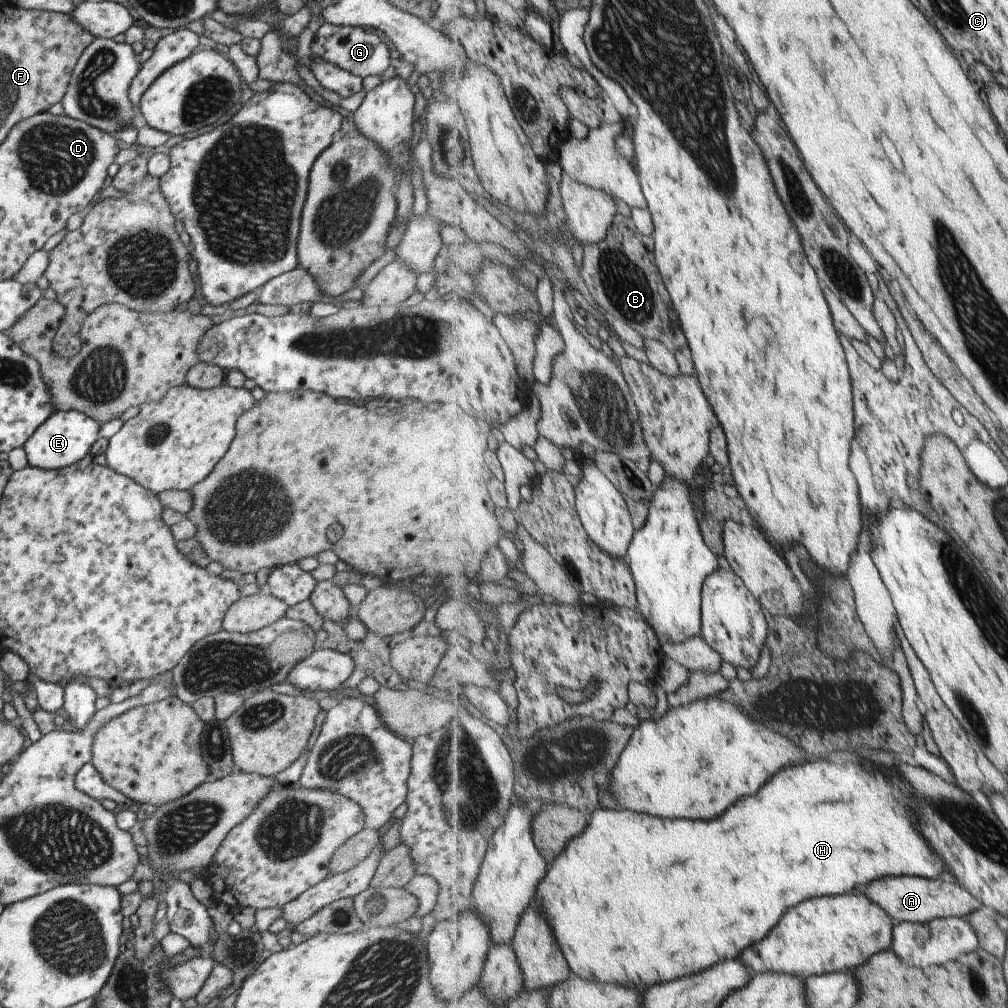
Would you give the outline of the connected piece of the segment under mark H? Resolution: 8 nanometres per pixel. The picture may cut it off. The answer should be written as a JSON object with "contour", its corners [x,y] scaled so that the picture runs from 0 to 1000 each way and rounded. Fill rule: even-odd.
{"contour":[[[809,756],[799,760],[781,762],[769,770],[757,784],[753,784],[751,790],[737,792],[733,800],[727,800],[717,812],[709,815],[689,815],[689,813],[658,813],[648,812],[640,808],[622,806],[621,803],[602,802],[592,804],[583,815],[582,824],[578,825],[566,840],[545,857],[546,863],[542,871],[539,871],[534,880],[534,888],[530,897],[535,897],[535,903],[547,917],[555,938],[564,954],[568,958],[568,964],[578,972],[592,972],[592,974],[608,974],[624,980],[636,980],[646,976],[658,976],[666,972],[676,972],[680,968],[693,966],[701,960],[707,960],[719,952],[729,952],[741,938],[758,933],[759,929],[773,917],[773,913],[779,909],[779,905],[797,893],[811,891],[811,889],[824,889],[824,887],[844,887],[844,883],[850,883],[852,879],[858,879],[866,873],[878,871],[878,869],[894,870],[898,867],[908,870],[932,872],[935,865],[938,865],[939,859],[934,853],[934,849],[926,847],[926,843],[920,839],[920,835],[914,831],[914,827],[906,819],[906,804],[908,794],[904,780],[896,776],[890,768],[888,772],[878,772],[874,766],[862,766],[850,756],[842,756],[840,760],[828,760],[826,756]]]}

